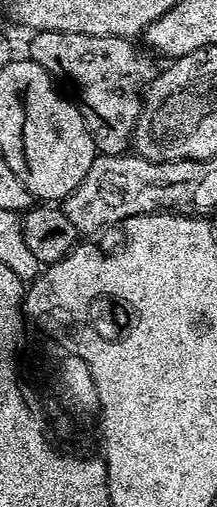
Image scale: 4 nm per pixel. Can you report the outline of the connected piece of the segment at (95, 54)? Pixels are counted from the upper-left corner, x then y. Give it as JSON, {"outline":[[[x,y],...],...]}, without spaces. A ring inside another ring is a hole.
{"outline":[[[40,31],[29,37],[29,59],[47,71],[70,102],[76,104],[78,112],[86,119],[95,148],[103,155],[123,154],[142,111],[146,89],[156,74],[151,56],[120,35]]]}

